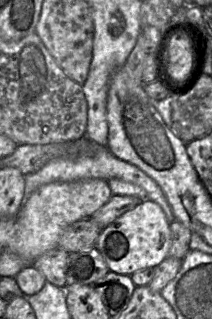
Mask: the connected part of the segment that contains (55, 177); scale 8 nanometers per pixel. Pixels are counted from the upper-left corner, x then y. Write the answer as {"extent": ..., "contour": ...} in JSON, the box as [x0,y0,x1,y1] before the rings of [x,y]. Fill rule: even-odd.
{"extent":[25,145,175,223],"contour":[[[99,145],[96,153],[92,156],[82,156],[76,158],[55,158],[47,162],[38,171],[26,174],[25,179],[25,200],[39,187],[52,182],[73,182],[86,179],[104,179],[109,180],[117,178],[126,182],[133,183],[141,187],[146,192],[146,198],[154,201],[164,211],[169,223],[175,220],[171,207],[158,184],[140,170],[137,166],[132,165],[124,160],[121,160],[114,156],[107,147]]]}

